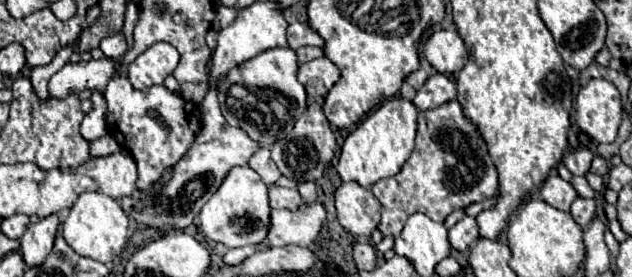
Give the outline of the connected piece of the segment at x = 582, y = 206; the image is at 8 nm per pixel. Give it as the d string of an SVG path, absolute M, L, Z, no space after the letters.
M577 198L573 204L571 204L571 216L575 218L575 222L579 224L579 226L587 226L591 220L593 220L593 216L595 216L595 200L591 200L591 198Z

